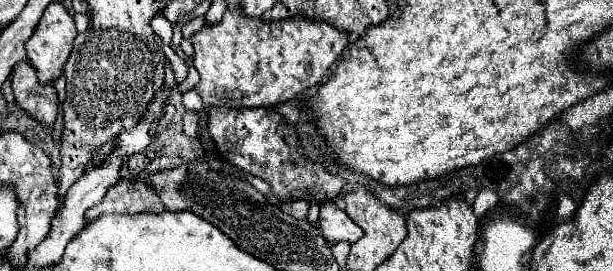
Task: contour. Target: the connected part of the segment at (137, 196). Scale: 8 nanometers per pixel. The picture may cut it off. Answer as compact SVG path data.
M128 177L120 179L114 187L108 189L104 201L86 211L86 219L94 221L102 213L162 213L164 205L160 197L142 181L130 181Z

